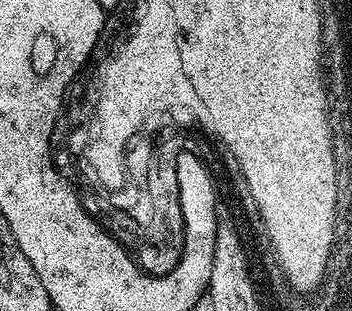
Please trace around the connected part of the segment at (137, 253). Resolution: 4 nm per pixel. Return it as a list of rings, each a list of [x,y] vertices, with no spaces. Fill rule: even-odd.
[[[162,124],[162,127],[160,136],[146,134],[142,144],[126,144],[124,140],[120,148],[122,176],[116,186],[96,180],[86,170],[82,156],[78,156],[72,144],[61,143],[54,148],[56,170],[73,185],[85,210],[119,240],[145,274],[151,274],[154,278],[169,274],[179,264],[184,251],[184,217],[178,188],[177,160],[185,149],[186,134],[172,127],[172,137],[166,144],[164,138],[168,138],[166,134],[170,134],[171,127],[168,124]]]

